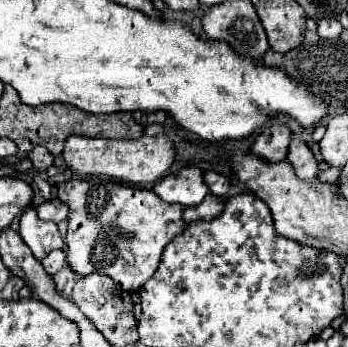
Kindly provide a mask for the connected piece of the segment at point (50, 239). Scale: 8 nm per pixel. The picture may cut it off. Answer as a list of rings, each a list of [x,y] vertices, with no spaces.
[[[35,208],[25,210],[19,222],[19,232],[37,260],[43,260],[53,250],[63,250],[65,242],[57,232],[55,222],[43,222],[35,216]]]

